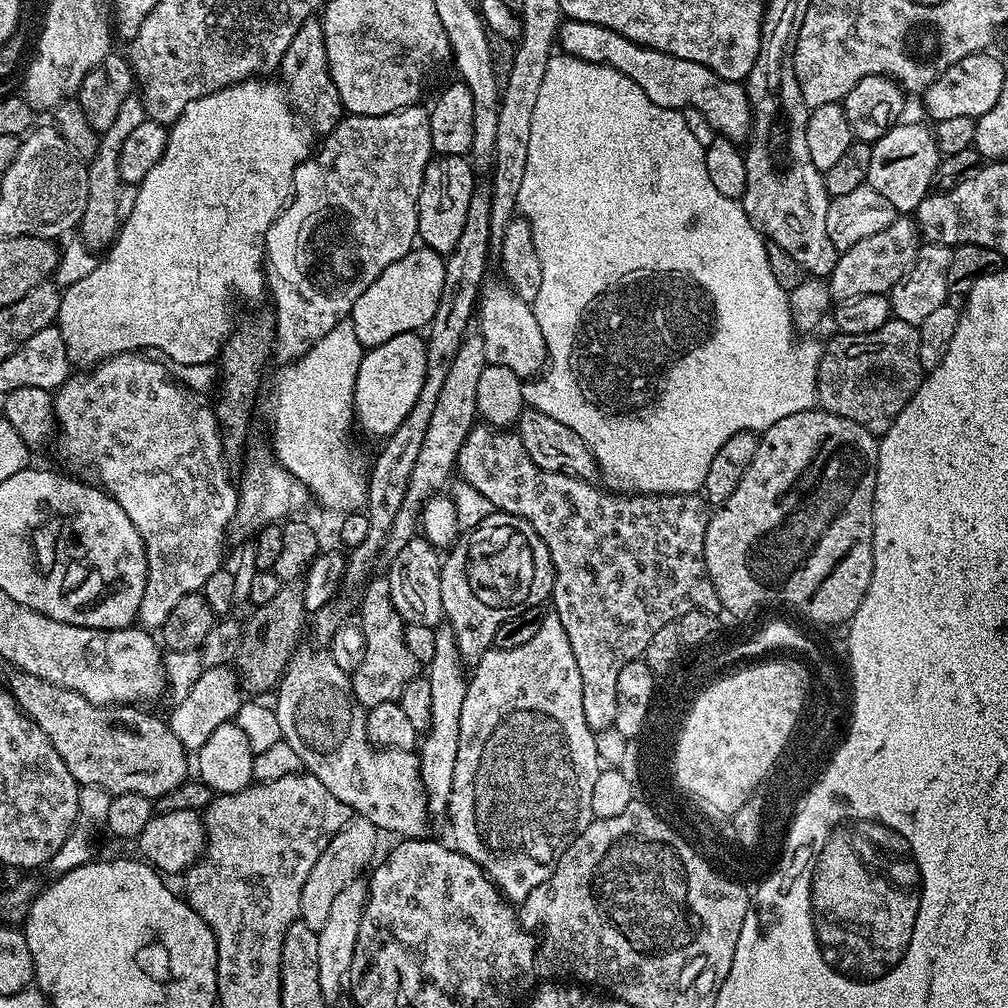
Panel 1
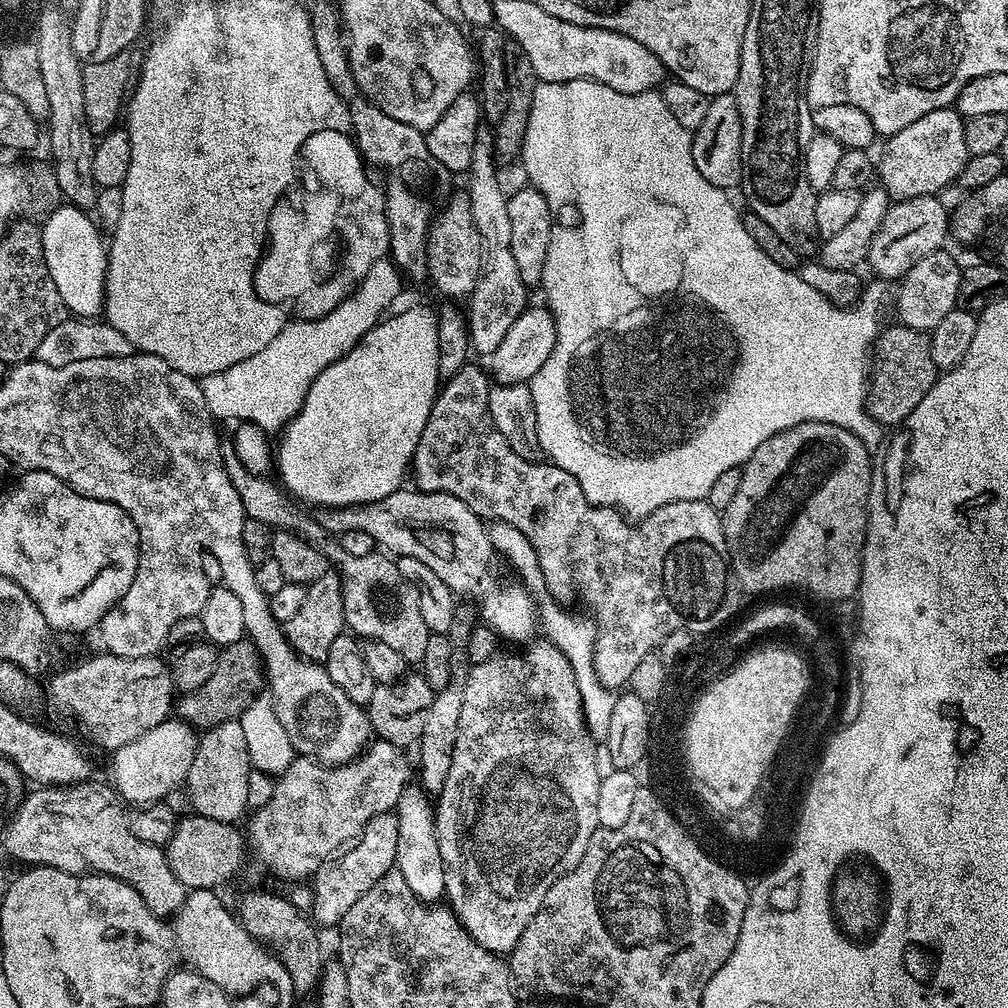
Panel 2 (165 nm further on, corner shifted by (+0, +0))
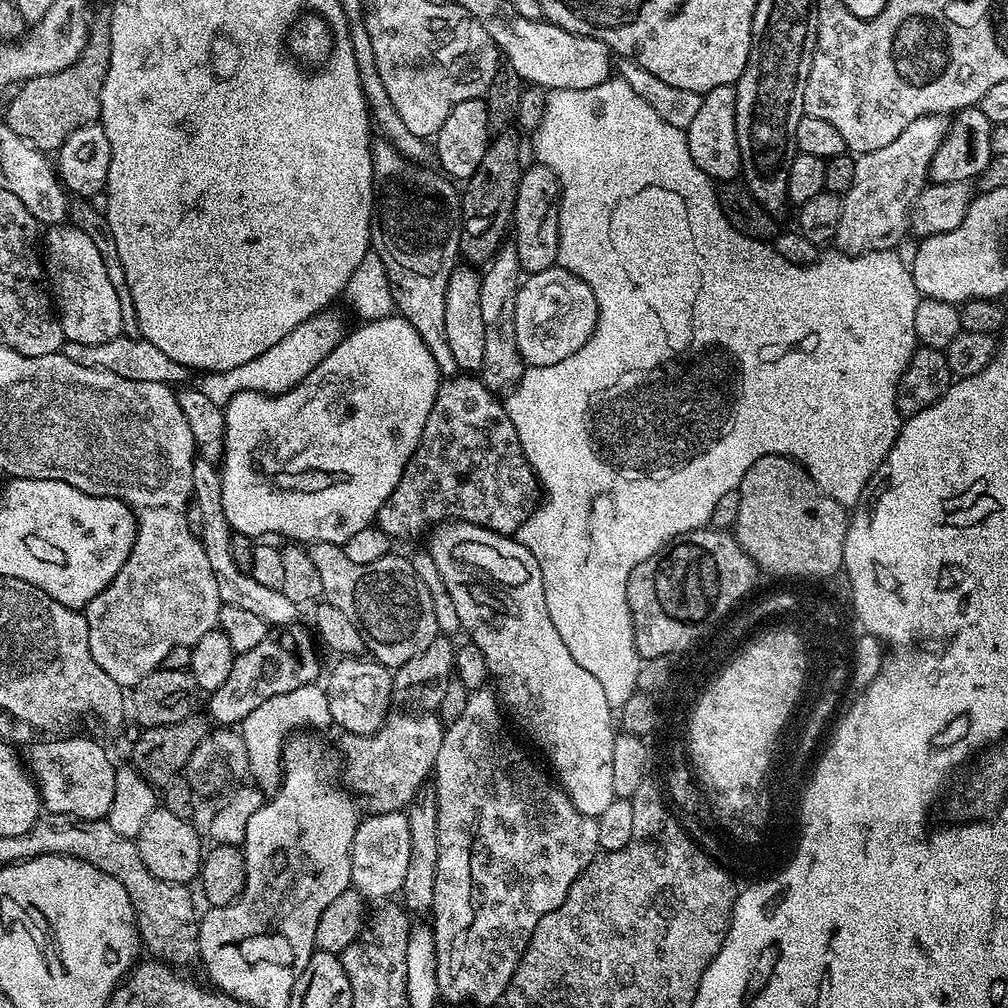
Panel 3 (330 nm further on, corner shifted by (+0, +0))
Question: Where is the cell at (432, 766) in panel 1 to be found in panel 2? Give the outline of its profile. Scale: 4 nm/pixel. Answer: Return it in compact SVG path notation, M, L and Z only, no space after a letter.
M410 786L402 794L395 806L398 818L398 850L396 851L395 871L406 878L406 886L419 900L436 902L444 896L444 867L438 854L438 838L436 837L436 818L433 805L428 804L429 797L423 788Z

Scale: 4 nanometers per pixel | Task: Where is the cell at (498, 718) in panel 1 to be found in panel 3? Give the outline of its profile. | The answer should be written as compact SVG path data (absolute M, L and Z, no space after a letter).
M485 686L469 691L466 707L462 714L454 718L452 724L444 729L442 747L438 749L438 758L434 769L434 791L438 806L438 862L434 878L434 898L430 911L430 923L436 947L436 978L440 1000L448 1004L497 1004L501 1003L506 986L534 934L534 926L542 922L550 910L562 906L562 898L570 890L570 886L590 866L590 862L601 851L598 842L598 822L594 816L584 816L573 806L570 797L551 775L547 776L536 764L531 764L524 757L524 752L504 733L502 705L493 689Z

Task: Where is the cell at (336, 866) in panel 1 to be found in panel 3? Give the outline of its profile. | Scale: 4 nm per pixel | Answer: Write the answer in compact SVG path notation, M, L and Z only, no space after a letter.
M377 812L363 817L352 843L352 882L369 901L384 902L401 891L406 878L406 866L410 866L410 822L404 812Z

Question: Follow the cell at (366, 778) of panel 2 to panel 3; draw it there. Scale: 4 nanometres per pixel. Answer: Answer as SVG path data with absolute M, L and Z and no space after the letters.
M401 711L401 716L389 715L384 725L374 734L369 736L341 735L340 748L344 751L342 756L342 776L347 787L357 797L366 799L372 803L371 811L377 812L404 812L416 798L416 793L425 787L424 780L433 775L438 758L438 749L442 747L445 725L439 715L436 714L413 714L411 711Z

